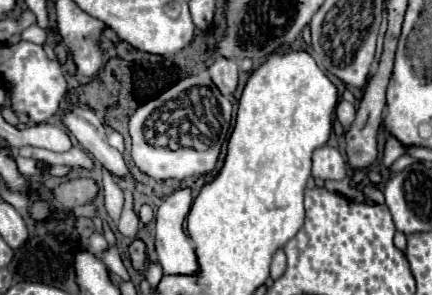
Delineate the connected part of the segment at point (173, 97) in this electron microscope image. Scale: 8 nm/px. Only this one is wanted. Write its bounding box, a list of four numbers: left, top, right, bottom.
[130,73,232,179]

